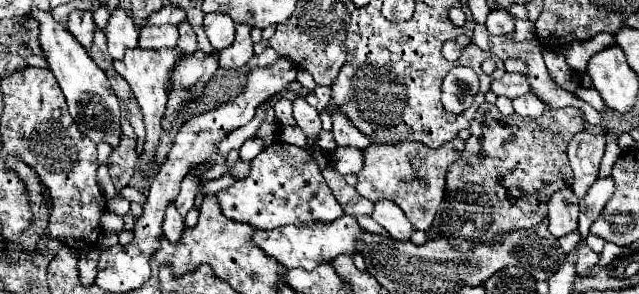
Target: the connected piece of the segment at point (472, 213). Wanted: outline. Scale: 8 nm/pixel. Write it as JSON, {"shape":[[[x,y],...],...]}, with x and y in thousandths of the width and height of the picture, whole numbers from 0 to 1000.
{"shape":[[[754,350],[754,364],[748,364],[745,378],[745,398],[742,398],[742,418],[736,425],[736,473],[729,480],[729,507],[723,520],[723,534],[717,548],[710,548],[704,568],[701,568],[701,588],[698,588],[698,650],[695,650],[695,684],[692,684],[692,718],[685,718],[682,745],[679,745],[679,772],[685,779],[685,806],[692,813],[701,813],[704,833],[717,854],[736,854],[748,833],[761,833],[761,840],[773,840],[776,806],[789,806],[801,786],[811,786],[811,779],[829,779],[829,772],[839,772],[851,738],[854,738],[854,677],[873,650],[873,643],[883,643],[883,636],[892,636],[892,609],[895,609],[895,575],[889,561],[889,527],[886,527],[886,500],[892,486],[892,473],[905,452],[905,446],[914,446],[914,418],[917,418],[917,398],[914,398],[914,378],[911,371],[901,371],[901,364],[883,364],[883,371],[858,371],[851,391],[833,405],[833,398],[817,398],[811,384],[804,384],[801,398],[786,398],[782,378],[776,371],[776,357],[767,357],[767,350]]]}

